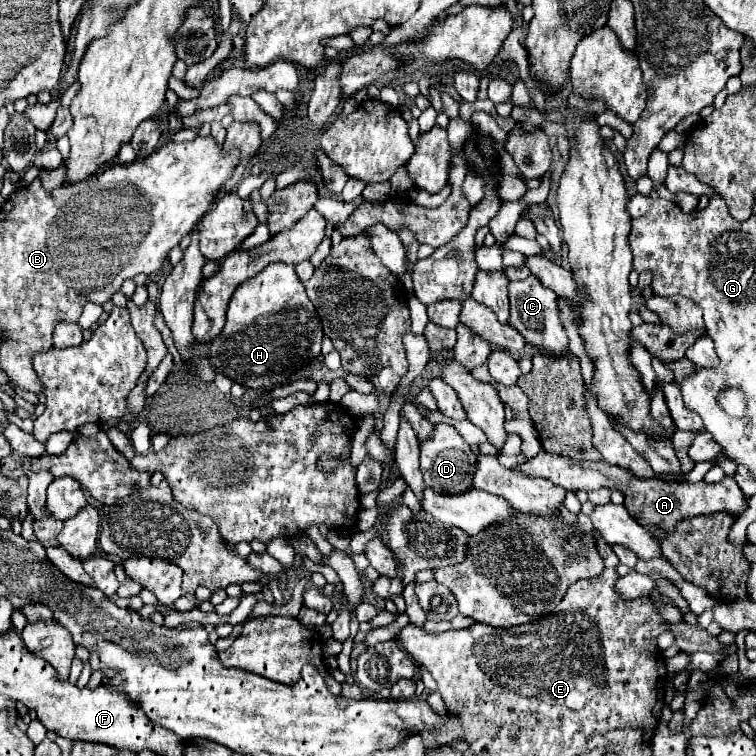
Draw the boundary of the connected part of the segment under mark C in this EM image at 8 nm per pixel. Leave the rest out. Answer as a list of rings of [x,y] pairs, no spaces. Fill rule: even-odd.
[[[531,274],[525,280],[509,282],[509,300],[511,300],[511,318],[509,318],[509,324],[515,330],[521,332],[525,342],[529,342],[535,348],[541,348],[545,352],[551,352],[551,354],[571,356],[569,348],[567,348],[565,330],[563,330],[563,326],[559,322],[557,294],[553,294],[553,290],[541,286],[541,282],[537,282],[537,278],[533,278],[533,274]]]

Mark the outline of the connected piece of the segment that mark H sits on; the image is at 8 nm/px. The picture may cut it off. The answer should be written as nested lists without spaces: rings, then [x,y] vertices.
[[[269,264],[263,272],[245,280],[231,296],[225,328],[221,336],[209,344],[209,358],[215,372],[225,374],[231,382],[239,382],[245,388],[253,388],[253,390],[273,388],[279,384],[287,384],[291,372],[305,368],[321,354],[321,338],[323,338],[321,320],[315,312],[315,306],[309,302],[303,284],[295,274],[295,266]]]

